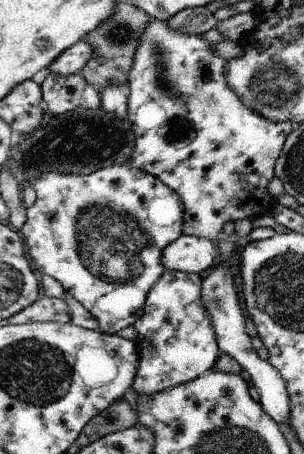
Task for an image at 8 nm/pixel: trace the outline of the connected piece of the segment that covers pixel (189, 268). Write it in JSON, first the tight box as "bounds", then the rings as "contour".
{"bounds":[160,234,217,274],"contour":[[[181,234],[162,249],[160,263],[164,265],[164,270],[174,269],[183,273],[199,274],[212,265],[215,256],[217,249],[214,242]]]}

